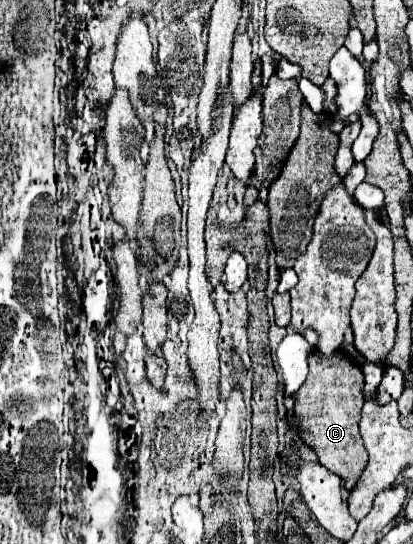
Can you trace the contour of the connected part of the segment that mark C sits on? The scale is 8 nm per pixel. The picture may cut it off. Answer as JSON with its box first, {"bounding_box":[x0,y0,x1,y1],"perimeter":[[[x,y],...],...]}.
{"bounding_box":[289,349,367,491],"perimeter":[[[315,349],[307,361],[309,375],[293,395],[293,409],[289,415],[297,417],[295,423],[299,427],[299,435],[315,451],[319,463],[337,473],[345,481],[345,489],[351,491],[367,465],[367,451],[359,435],[359,419],[363,407],[361,367],[341,349],[331,357],[325,357],[319,349]]]}

